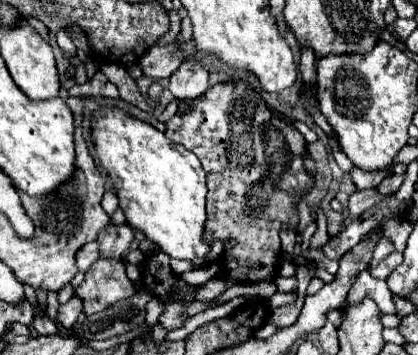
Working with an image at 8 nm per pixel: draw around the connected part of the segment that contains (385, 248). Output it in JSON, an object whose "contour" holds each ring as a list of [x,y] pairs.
{"contour":[[[381,238],[377,244],[375,244],[375,250],[373,250],[373,258],[369,262],[369,268],[375,268],[383,258],[387,258],[389,254],[393,252],[393,242],[387,240],[387,238]]]}

